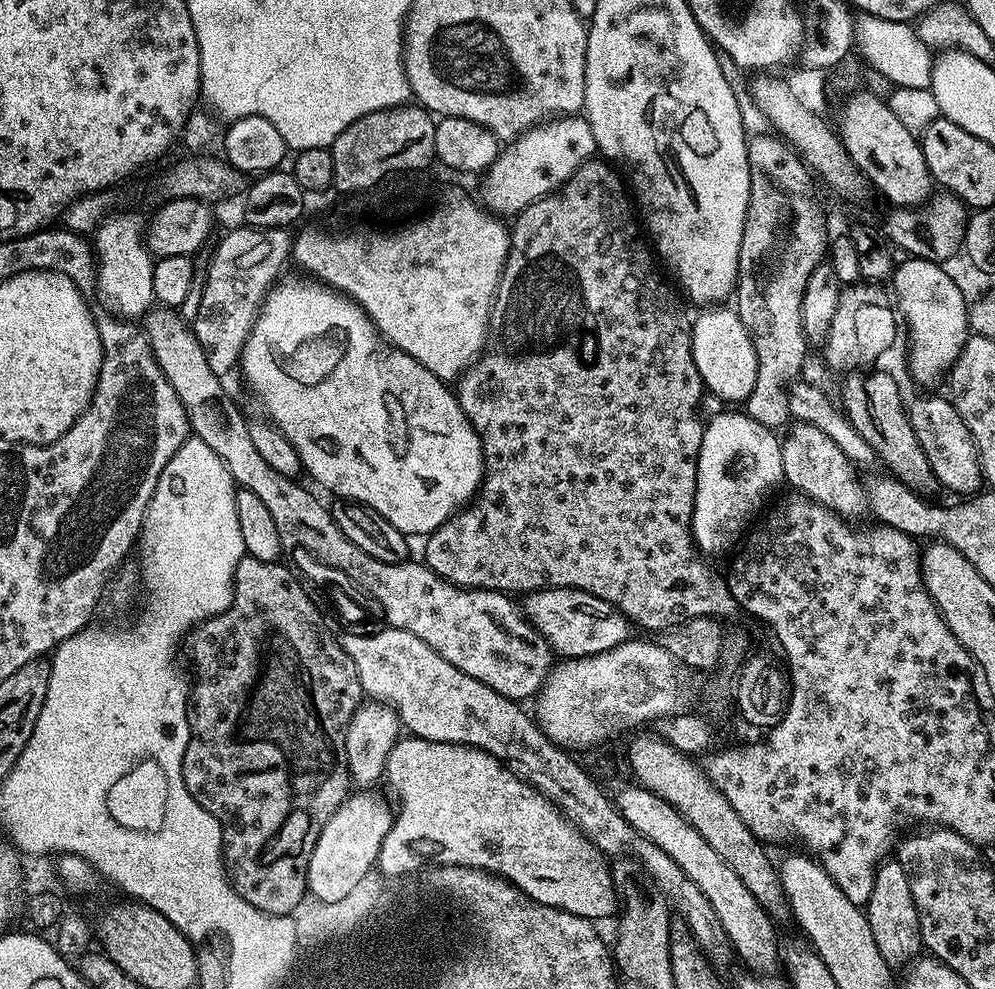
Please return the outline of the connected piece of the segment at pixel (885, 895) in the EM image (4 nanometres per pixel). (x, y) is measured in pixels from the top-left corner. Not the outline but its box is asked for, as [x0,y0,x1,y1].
[866,858,921,970]

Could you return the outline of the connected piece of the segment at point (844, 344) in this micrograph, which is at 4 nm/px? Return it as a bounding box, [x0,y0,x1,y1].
[822,282,897,374]

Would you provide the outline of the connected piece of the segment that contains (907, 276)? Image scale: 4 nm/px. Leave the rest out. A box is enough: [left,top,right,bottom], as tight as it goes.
[891,258,969,384]

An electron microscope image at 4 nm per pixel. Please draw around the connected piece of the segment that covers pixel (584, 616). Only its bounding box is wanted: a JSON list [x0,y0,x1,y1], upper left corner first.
[522,588,630,657]

